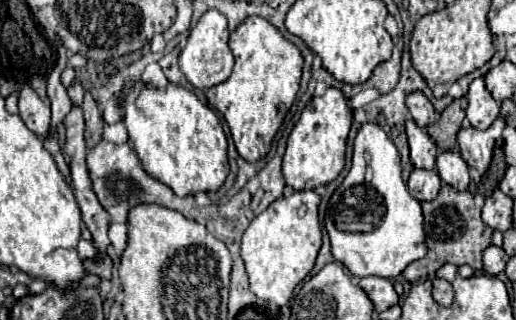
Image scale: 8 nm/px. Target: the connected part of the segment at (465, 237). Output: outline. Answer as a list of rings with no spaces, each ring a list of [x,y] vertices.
[[[442,185],[438,197],[434,201],[422,203],[424,211],[424,231],[426,231],[426,245],[428,253],[410,263],[402,275],[406,281],[416,283],[426,277],[434,277],[434,273],[444,265],[444,263],[454,263],[454,265],[470,265],[474,271],[482,271],[482,253],[488,245],[492,245],[492,231],[482,223],[480,209],[474,205],[474,199],[468,191],[454,191],[450,185]]]

